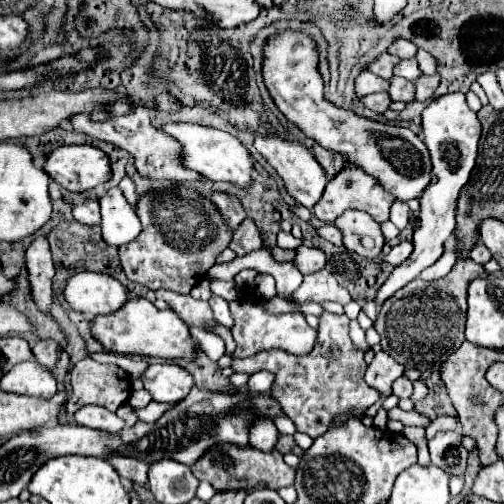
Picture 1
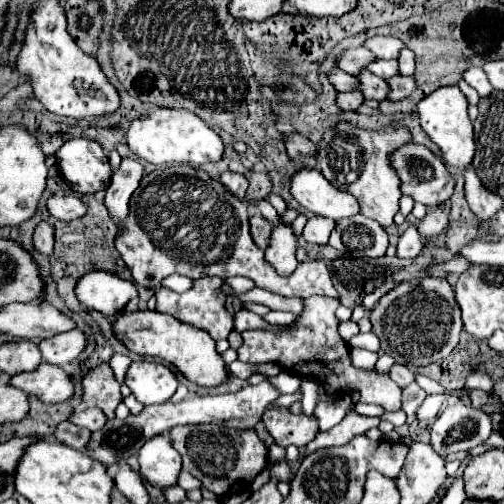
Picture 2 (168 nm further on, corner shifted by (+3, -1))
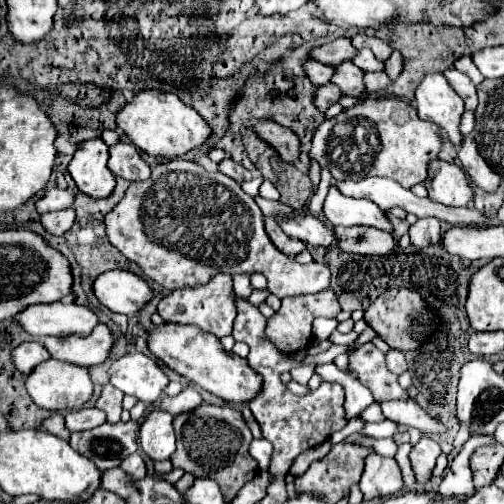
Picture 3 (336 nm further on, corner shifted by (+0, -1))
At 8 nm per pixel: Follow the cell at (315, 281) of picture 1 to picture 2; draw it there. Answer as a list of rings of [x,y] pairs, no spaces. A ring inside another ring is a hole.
[[[165,165],[165,167],[157,167],[155,171],[147,173],[141,179],[141,185],[137,187],[137,191],[131,195],[129,215],[119,223],[119,227],[123,227],[123,229],[119,229],[119,233],[115,237],[115,247],[121,253],[129,271],[133,273],[133,279],[141,287],[157,289],[159,283],[171,273],[179,273],[179,275],[185,275],[191,279],[199,279],[199,277],[207,277],[207,275],[217,275],[221,279],[245,275],[245,277],[253,279],[257,287],[269,289],[283,297],[299,297],[299,299],[305,299],[311,295],[337,297],[331,275],[323,261],[309,259],[305,263],[299,263],[299,267],[291,275],[287,275],[287,277],[279,275],[275,271],[275,267],[271,267],[269,261],[265,259],[265,251],[259,249],[251,237],[249,205],[245,201],[237,199],[233,193],[229,193],[227,187],[221,185],[221,181],[209,177],[201,167]]]

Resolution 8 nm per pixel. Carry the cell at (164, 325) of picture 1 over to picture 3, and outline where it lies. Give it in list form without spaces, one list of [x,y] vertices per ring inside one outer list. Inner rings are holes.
[[[178,323],[156,325],[152,331],[148,331],[146,343],[154,357],[158,357],[178,375],[186,377],[188,381],[196,383],[198,387],[216,397],[222,397],[226,401],[250,401],[250,397],[258,393],[260,379],[250,369],[248,361],[234,353],[224,351],[214,335],[204,333],[194,325],[178,325]]]

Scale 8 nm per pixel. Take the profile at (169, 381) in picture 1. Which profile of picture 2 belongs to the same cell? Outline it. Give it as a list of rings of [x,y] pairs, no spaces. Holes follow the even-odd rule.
[[[133,361],[125,373],[125,385],[143,405],[159,405],[177,389],[175,373],[155,361]]]

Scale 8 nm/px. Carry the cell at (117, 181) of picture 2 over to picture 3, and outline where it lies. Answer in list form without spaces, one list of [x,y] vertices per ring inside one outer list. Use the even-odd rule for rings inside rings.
[[[116,143],[114,147],[110,147],[108,169],[114,173],[114,177],[122,177],[130,183],[144,181],[150,177],[150,165],[130,143]]]

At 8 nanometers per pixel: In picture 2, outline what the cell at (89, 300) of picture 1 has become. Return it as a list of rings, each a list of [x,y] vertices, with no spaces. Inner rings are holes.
[[[95,271],[81,277],[75,293],[87,309],[99,311],[107,317],[115,317],[131,299],[137,297],[137,287],[115,273]]]

